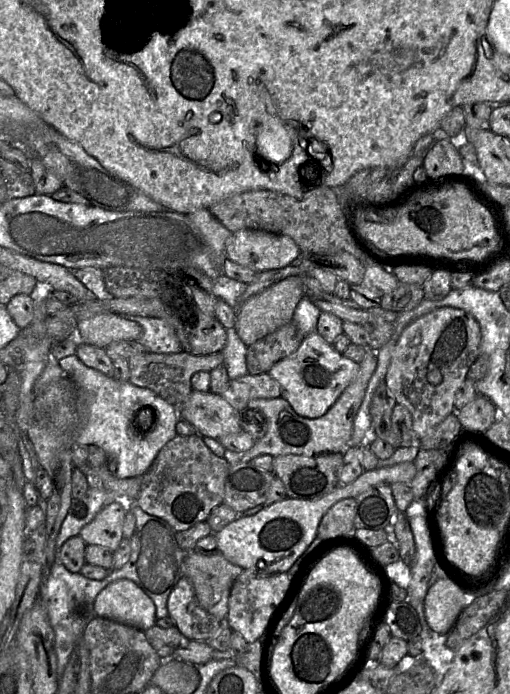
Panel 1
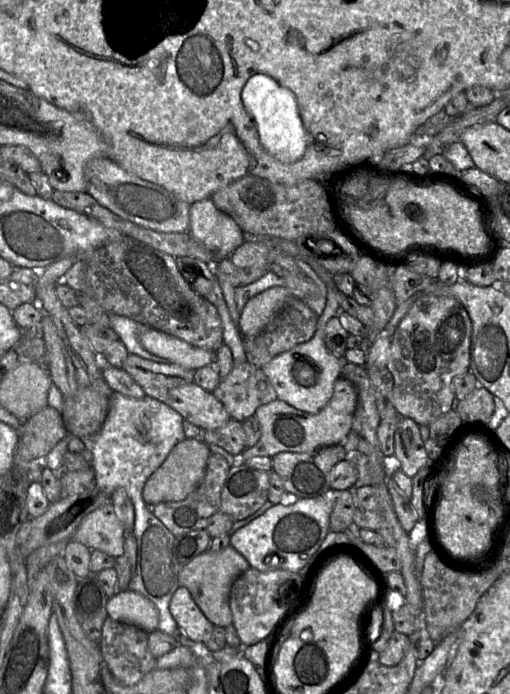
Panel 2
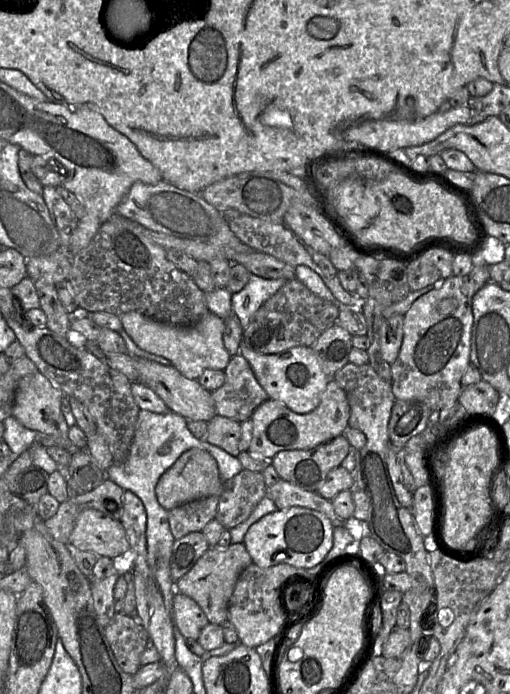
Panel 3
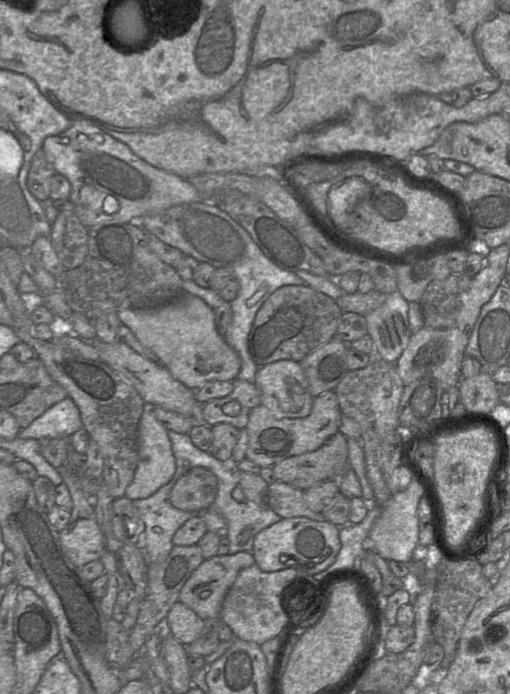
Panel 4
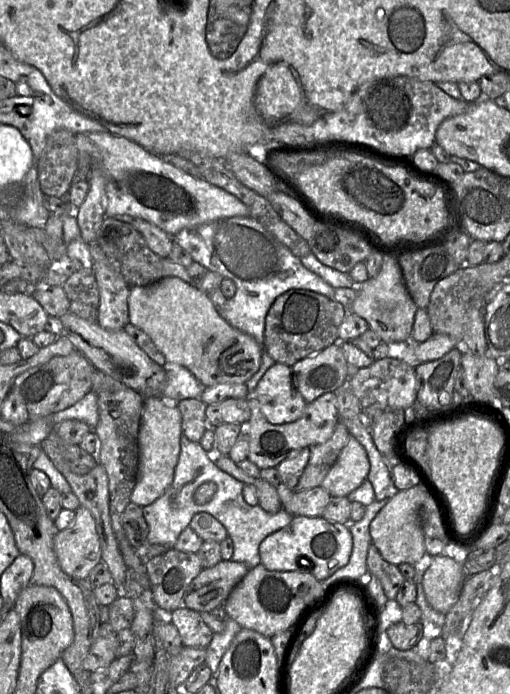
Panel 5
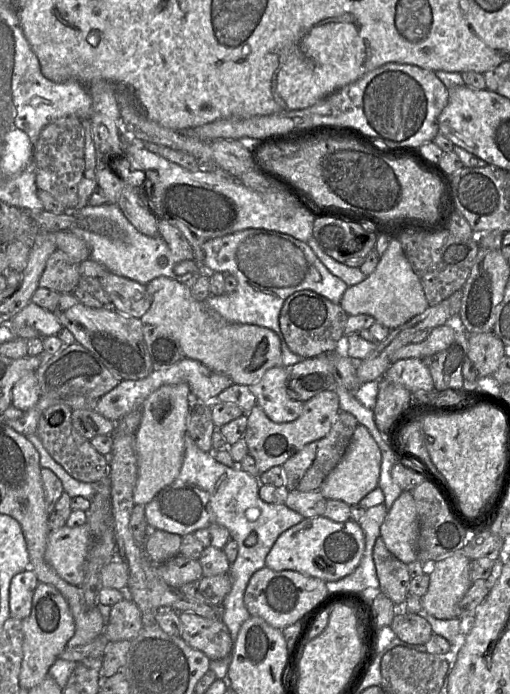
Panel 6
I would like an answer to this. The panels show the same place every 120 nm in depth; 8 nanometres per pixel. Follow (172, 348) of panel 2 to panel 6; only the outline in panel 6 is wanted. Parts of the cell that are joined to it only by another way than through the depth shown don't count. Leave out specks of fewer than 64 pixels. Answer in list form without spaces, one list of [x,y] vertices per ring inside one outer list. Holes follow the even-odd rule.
[[[167,277],[146,284],[149,308],[140,318],[143,324],[166,328],[179,342],[183,356],[196,360],[214,372],[229,377],[234,384],[250,386],[270,368],[281,366],[281,342],[265,327],[226,320],[204,301],[195,300],[189,285]]]

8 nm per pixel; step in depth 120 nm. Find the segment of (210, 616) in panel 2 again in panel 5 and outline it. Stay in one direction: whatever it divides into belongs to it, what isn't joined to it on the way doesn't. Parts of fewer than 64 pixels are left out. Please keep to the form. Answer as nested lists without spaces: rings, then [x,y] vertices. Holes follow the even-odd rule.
[[[221,560],[211,568],[203,568],[198,576],[190,583],[183,598],[183,606],[197,612],[210,612],[219,605],[224,605],[233,588],[249,571],[241,562]]]

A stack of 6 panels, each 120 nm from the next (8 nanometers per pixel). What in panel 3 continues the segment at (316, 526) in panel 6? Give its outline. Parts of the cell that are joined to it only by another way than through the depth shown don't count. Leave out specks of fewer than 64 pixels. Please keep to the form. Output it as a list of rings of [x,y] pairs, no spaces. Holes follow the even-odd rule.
[[[295,506],[285,510],[278,509],[252,524],[244,536],[243,544],[252,562],[260,568],[288,564],[309,569],[321,563],[331,550],[334,528],[321,512]]]

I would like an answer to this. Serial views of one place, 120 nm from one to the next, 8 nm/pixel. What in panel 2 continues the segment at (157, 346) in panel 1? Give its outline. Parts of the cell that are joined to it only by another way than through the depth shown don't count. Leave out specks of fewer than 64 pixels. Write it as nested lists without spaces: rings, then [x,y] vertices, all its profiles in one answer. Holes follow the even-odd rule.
[[[109,314],[110,327],[118,334],[120,340],[125,344],[129,354],[136,354],[144,359],[157,363],[170,363],[167,359],[156,356],[143,348],[140,343],[140,324],[125,316]]]

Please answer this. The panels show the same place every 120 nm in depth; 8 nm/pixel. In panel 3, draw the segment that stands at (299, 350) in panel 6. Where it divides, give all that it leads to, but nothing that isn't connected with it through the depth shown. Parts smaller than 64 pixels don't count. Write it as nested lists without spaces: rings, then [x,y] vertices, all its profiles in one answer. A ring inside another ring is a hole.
[[[294,278],[288,280],[253,314],[243,331],[243,341],[249,349],[260,354],[279,354],[297,346],[312,347],[327,328],[337,323],[338,314],[337,303],[316,296]]]

